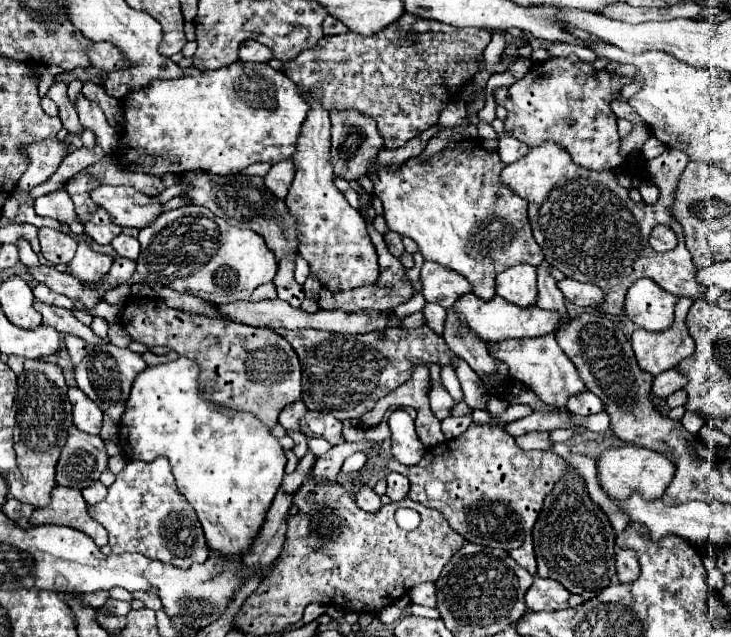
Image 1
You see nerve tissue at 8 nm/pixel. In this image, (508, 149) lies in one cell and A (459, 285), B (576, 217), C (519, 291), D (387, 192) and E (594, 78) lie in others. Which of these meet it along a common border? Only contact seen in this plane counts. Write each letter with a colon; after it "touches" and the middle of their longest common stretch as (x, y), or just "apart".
A: apart
B: touches (520, 159)
C: apart
D: touches (500, 158)
E: touches (517, 139)

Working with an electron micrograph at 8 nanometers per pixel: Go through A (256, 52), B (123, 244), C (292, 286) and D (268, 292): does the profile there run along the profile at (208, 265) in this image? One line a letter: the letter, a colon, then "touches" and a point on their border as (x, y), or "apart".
A: apart
B: touches (139, 248)
C: touches (276, 271)
D: touches (258, 286)

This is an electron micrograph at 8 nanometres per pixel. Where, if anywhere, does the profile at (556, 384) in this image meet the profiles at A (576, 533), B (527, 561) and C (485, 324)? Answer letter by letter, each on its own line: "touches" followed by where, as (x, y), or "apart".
A: apart
B: apart
C: touches (521, 338)

